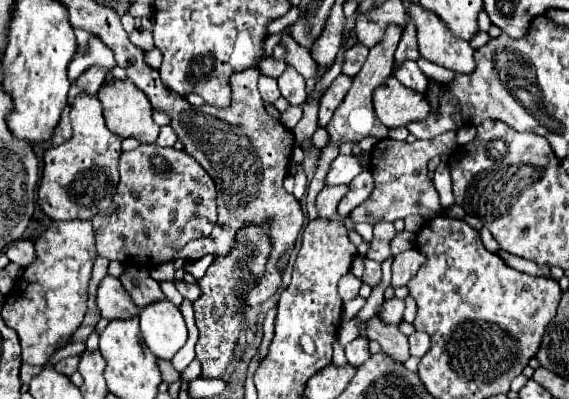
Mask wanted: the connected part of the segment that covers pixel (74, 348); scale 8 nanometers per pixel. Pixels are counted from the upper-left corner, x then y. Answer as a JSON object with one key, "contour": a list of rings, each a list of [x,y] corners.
{"contour":[[[85,341],[70,342],[64,348],[57,350],[50,358],[48,365],[53,366],[56,362],[69,356],[80,355],[86,348]]]}

